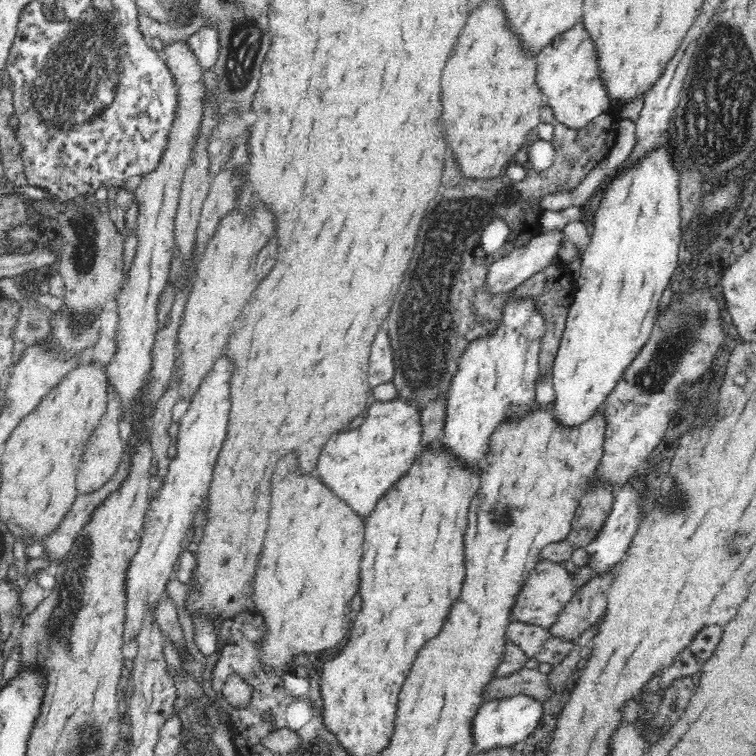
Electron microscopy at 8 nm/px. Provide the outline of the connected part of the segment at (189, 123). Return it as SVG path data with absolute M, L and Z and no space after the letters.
M178 42L165 47L166 62L173 71L173 77L179 90L178 116L171 130L171 139L164 156L160 159L156 170L148 173L141 180L140 186L133 192L138 204L137 244L134 264L130 269L130 278L125 284L124 292L119 298L121 316L117 339L119 349L109 366L109 380L122 395L123 403L128 407L125 420L130 423L132 413L129 412L131 401L138 396L138 388L146 378L146 370L150 366L150 348L152 336L158 330L156 304L158 294L162 292L168 273L170 260L175 246L175 217L179 203L179 195L184 170L190 160L190 144L194 140L194 132L200 124L200 98L204 92L202 85L202 68L199 60L192 54L186 43Z

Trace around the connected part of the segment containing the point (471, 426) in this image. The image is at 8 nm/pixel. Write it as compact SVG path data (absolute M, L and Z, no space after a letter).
M515 298L506 302L503 314L504 320L494 336L475 340L464 351L446 400L445 424L438 446L453 462L472 473L479 474L490 448L491 436L502 422L510 422L508 418L526 418L534 408L534 380L538 368L540 336L544 332L543 319L532 309L530 301Z

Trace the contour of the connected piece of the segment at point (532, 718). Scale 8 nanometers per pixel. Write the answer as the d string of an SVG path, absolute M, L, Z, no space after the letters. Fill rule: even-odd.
M526 693L488 699L484 706L478 710L473 722L475 749L486 750L492 746L518 744L522 738L526 738L530 732L534 732L540 726L544 712L545 702L538 701Z

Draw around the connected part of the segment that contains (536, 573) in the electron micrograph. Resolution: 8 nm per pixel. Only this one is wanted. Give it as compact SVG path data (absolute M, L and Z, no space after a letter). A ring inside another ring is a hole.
M549 558L537 562L536 568L529 574L525 587L520 591L513 610L513 620L539 624L544 628L551 627L561 614L561 610L572 600L575 600L575 592L578 584L564 564L554 562Z

